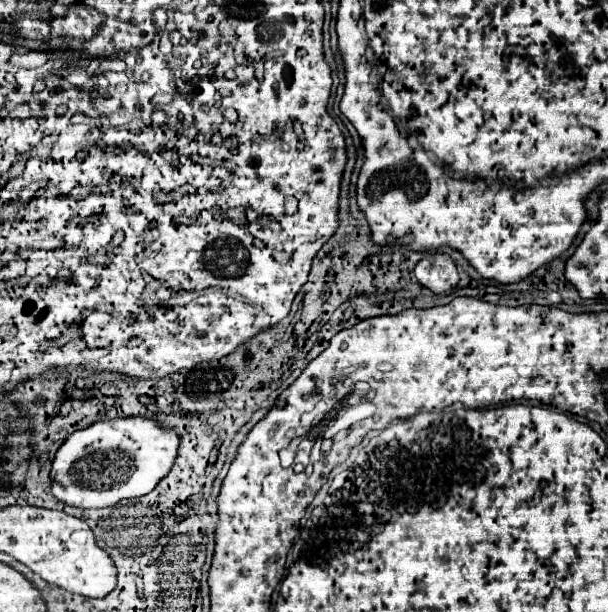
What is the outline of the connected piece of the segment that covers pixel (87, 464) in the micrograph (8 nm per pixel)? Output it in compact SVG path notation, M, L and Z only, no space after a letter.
M101 419L87 429L75 431L59 447L51 467L51 493L59 501L81 509L101 509L117 505L121 499L143 497L151 493L175 465L179 443L179 433L159 425L155 419Z

